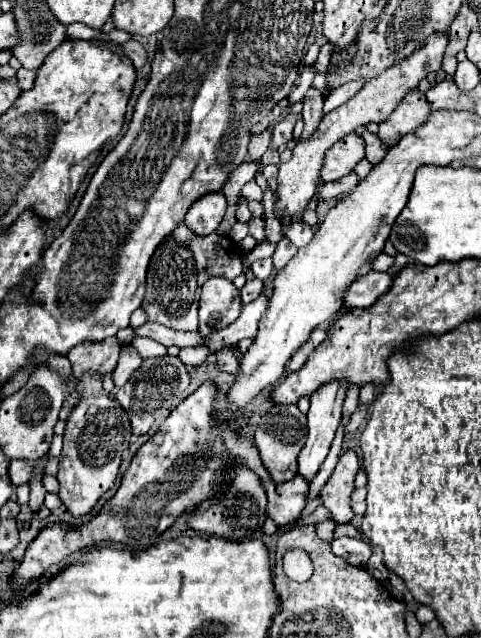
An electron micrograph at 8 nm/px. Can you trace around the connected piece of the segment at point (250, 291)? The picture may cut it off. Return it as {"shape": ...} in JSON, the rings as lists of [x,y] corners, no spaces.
{"shape":[[[259,279],[247,281],[245,287],[241,289],[241,301],[243,301],[243,303],[253,301],[253,299],[257,299],[257,297],[261,295],[261,291],[263,291],[263,281],[259,281]]]}

